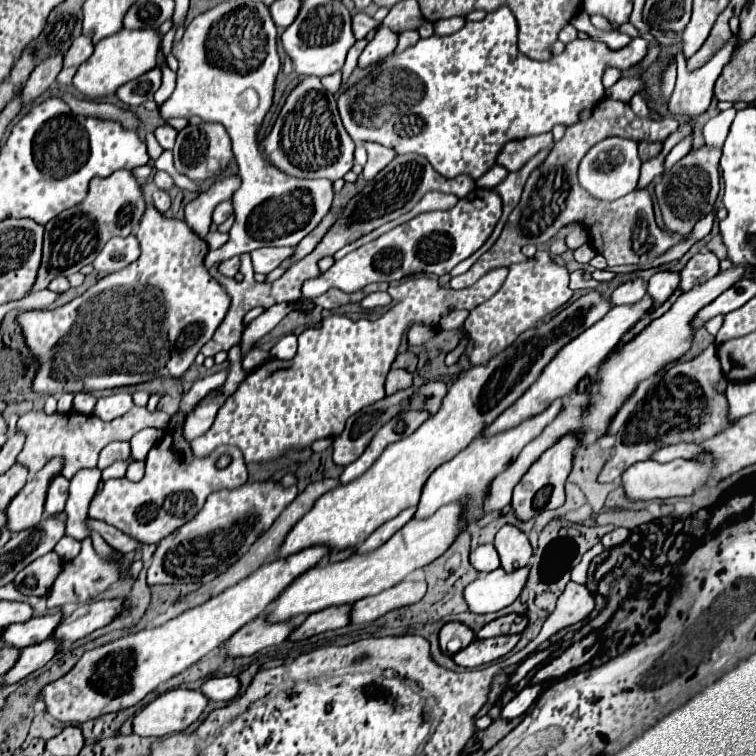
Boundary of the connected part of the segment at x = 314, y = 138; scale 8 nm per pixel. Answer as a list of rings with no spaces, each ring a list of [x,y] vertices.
[[[302,78],[288,94],[270,134],[260,142],[266,158],[278,170],[296,178],[342,178],[354,164],[354,140],[348,136],[336,110],[336,96],[328,92],[320,78]]]

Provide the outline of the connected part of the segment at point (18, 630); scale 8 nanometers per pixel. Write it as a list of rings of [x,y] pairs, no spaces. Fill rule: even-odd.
[[[62,612],[46,614],[46,616],[34,616],[28,622],[6,626],[2,632],[2,642],[10,644],[14,648],[26,648],[26,646],[38,644],[38,642],[52,636],[52,632],[60,620],[62,620]]]

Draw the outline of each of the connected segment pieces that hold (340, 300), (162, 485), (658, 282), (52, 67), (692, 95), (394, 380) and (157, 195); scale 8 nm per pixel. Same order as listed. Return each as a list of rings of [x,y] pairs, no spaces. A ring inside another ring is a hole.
[[[368,284],[366,288],[354,292],[354,294],[346,294],[338,288],[330,288],[328,292],[322,294],[320,298],[315,299],[315,305],[322,306],[322,308],[328,308],[328,310],[334,310],[334,308],[340,308],[344,304],[350,304],[350,302],[360,302],[366,294],[370,292],[376,292],[376,290],[386,290],[388,284]]]
[[[177,427],[166,431],[162,440],[148,452],[148,458],[146,458],[146,474],[140,482],[130,482],[128,478],[112,478],[108,482],[104,482],[104,514],[100,514],[100,494],[94,496],[92,504],[90,504],[90,512],[88,516],[90,518],[98,518],[98,520],[104,520],[104,522],[112,522],[112,526],[120,524],[120,526],[130,526],[130,534],[138,540],[138,542],[150,542],[150,544],[156,544],[160,542],[162,538],[166,538],[168,534],[172,534],[176,528],[180,528],[182,524],[186,524],[188,520],[192,520],[204,506],[206,498],[216,492],[216,490],[234,490],[234,488],[240,488],[242,484],[246,484],[246,478],[248,478],[248,472],[246,472],[246,464],[244,464],[244,458],[242,458],[242,452],[238,448],[232,448],[232,446],[220,446],[216,448],[208,458],[196,458],[190,450],[190,444],[186,442],[186,454],[176,450],[174,448],[174,438],[170,436],[170,432],[175,429],[182,429]],[[222,454],[228,454],[232,458],[232,462],[226,466],[226,468],[218,468],[216,462]]]
[[[658,272],[650,278],[646,290],[648,290],[648,296],[652,298],[652,310],[648,310],[648,314],[654,312],[658,306],[662,306],[676,292],[678,282],[680,278],[676,272]]]
[[[50,56],[44,62],[36,64],[36,68],[32,70],[20,98],[22,98],[22,106],[30,104],[32,100],[36,100],[44,90],[50,88],[50,84],[54,84],[58,72],[62,70],[62,56]]]
[[[730,18],[730,28],[732,28],[732,40],[712,56],[708,64],[704,64],[698,70],[688,72],[686,70],[686,60],[680,51],[676,55],[677,79],[674,94],[668,102],[670,114],[682,114],[686,118],[698,118],[704,114],[712,102],[714,96],[714,82],[720,76],[722,68],[730,62],[732,52],[736,50],[736,32],[738,32],[738,18]]]
[[[390,370],[386,376],[386,394],[412,386],[412,374],[408,370]]]
[[[156,188],[156,190],[152,192],[152,204],[154,204],[160,212],[166,212],[166,210],[170,208],[170,194],[168,194],[166,190]]]

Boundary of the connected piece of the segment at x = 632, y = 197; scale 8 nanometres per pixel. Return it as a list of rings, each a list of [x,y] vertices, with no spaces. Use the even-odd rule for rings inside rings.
[[[602,100],[594,108],[594,112],[588,120],[572,124],[566,130],[566,134],[562,136],[562,140],[558,140],[554,144],[554,148],[550,150],[550,154],[542,162],[542,166],[530,174],[530,178],[524,186],[522,200],[512,210],[496,244],[486,254],[482,254],[464,276],[452,278],[450,288],[454,288],[454,290],[468,288],[492,268],[512,266],[516,262],[526,260],[526,256],[520,252],[524,244],[540,246],[550,236],[554,236],[564,224],[574,222],[574,220],[582,220],[582,218],[586,220],[588,234],[592,238],[590,240],[592,246],[598,250],[598,254],[602,254],[606,258],[610,268],[622,266],[622,264],[642,264],[642,262],[648,262],[648,260],[662,256],[674,244],[682,242],[684,236],[670,232],[666,228],[660,228],[656,224],[650,194],[646,190],[634,190],[634,192],[618,198],[616,202],[610,202],[610,204],[600,202],[600,200],[588,196],[580,188],[578,178],[576,178],[576,170],[578,170],[578,164],[580,164],[582,156],[586,154],[586,150],[590,150],[590,146],[594,146],[596,142],[600,142],[608,136],[626,136],[626,138],[632,138],[636,142],[640,142],[640,140],[664,142],[676,130],[678,130],[678,122],[672,116],[664,116],[662,120],[646,120],[646,118],[638,118],[626,102]],[[604,110],[608,110],[608,112],[604,114]],[[634,228],[636,228],[636,236],[634,236]]]

